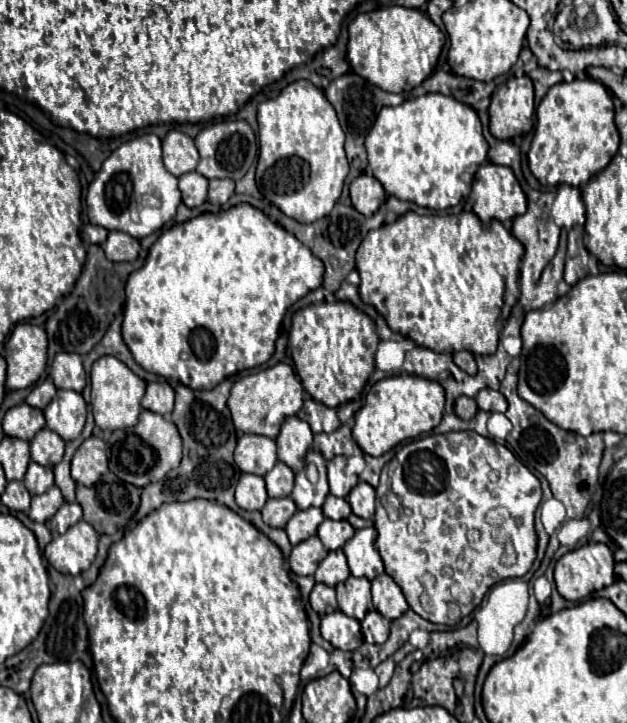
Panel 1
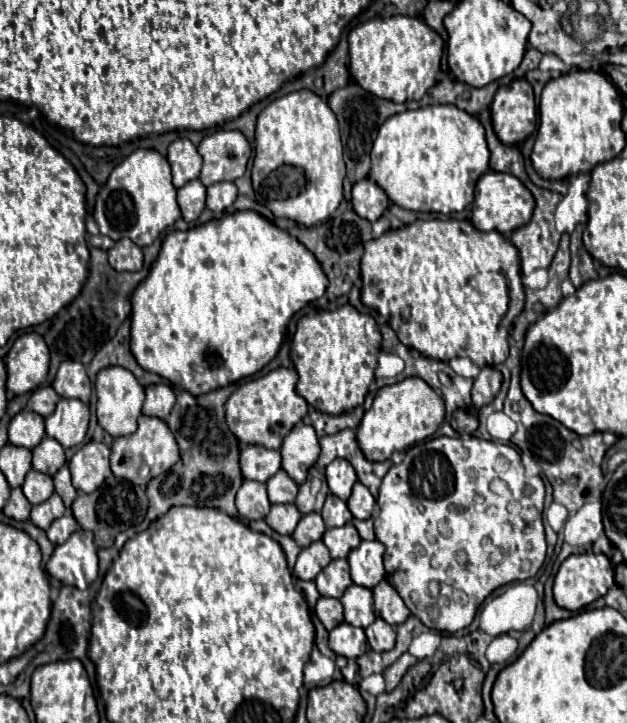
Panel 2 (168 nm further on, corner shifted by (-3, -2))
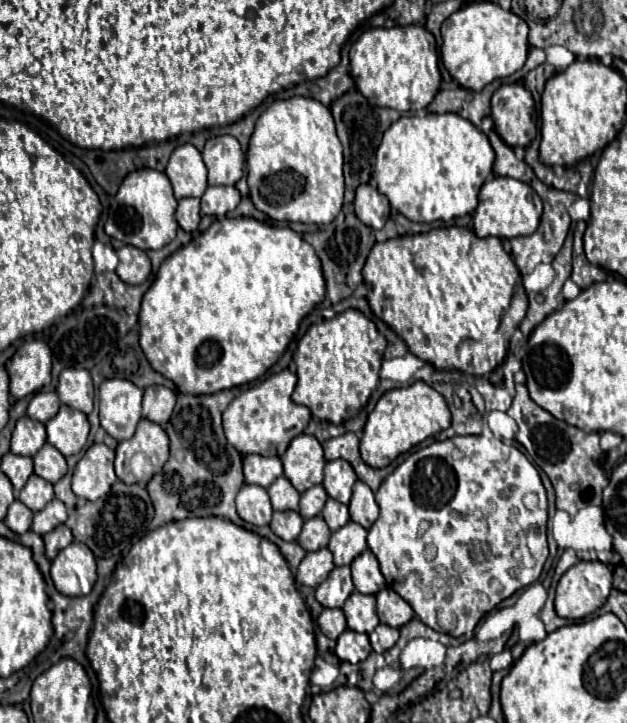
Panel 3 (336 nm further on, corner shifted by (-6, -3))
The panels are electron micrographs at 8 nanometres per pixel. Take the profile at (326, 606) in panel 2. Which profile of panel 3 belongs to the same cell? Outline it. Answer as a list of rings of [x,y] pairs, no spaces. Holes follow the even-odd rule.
[[[323,609],[323,613],[319,615],[317,619],[321,631],[331,637],[331,639],[337,639],[345,629],[347,629],[347,623],[345,623],[345,615],[341,609]]]

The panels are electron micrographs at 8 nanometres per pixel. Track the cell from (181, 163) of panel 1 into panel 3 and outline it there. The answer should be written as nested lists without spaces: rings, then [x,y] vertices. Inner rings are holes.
[[[185,143],[171,153],[165,173],[171,179],[177,199],[201,197],[207,189],[205,163],[199,149],[191,143]]]

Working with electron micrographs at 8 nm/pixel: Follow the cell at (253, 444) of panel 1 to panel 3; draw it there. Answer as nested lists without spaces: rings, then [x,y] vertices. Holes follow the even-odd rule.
[[[245,455],[243,457],[243,473],[245,473],[245,483],[269,487],[277,477],[283,475],[283,463],[279,457]]]

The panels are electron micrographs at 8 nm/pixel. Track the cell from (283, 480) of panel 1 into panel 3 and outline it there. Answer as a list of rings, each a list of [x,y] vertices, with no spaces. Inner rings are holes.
[[[279,477],[275,483],[271,483],[267,491],[275,511],[287,511],[299,507],[299,491],[291,485],[287,477]]]

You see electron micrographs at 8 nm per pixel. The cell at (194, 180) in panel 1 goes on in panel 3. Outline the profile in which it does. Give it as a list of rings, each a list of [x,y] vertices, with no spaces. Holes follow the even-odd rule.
[[[185,197],[179,201],[175,217],[177,217],[177,223],[181,225],[183,231],[195,231],[199,227],[199,221],[201,221],[199,203],[201,203],[199,197]]]

